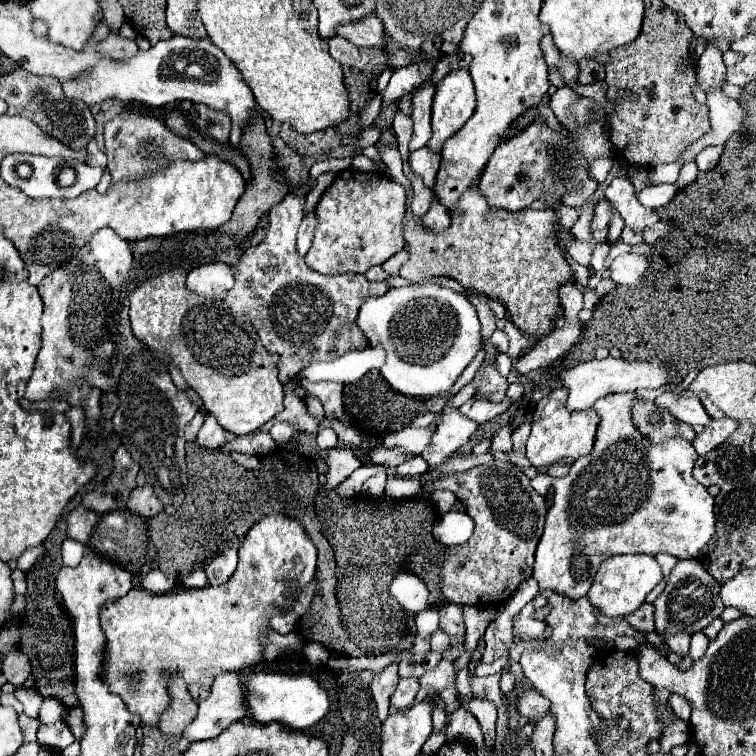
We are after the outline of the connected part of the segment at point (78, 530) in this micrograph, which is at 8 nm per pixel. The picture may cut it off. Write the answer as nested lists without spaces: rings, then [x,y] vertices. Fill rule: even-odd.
[[[85,506],[75,508],[75,510],[69,514],[69,518],[67,518],[67,536],[69,536],[69,538],[75,538],[75,540],[79,540],[79,542],[83,542],[83,544],[87,544],[91,532],[93,532],[93,528],[95,528],[95,524],[99,522],[99,516],[101,516],[101,514],[93,512],[93,510],[85,508]]]

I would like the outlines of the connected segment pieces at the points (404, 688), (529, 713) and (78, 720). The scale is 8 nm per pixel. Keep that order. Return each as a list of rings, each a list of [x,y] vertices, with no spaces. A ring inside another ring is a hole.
[[[401,678],[397,684],[397,690],[391,696],[391,706],[397,710],[409,708],[417,696],[417,690],[419,690],[417,678]]]
[[[529,690],[519,696],[519,712],[531,722],[539,722],[545,714],[549,714],[549,704],[537,690]]]
[[[79,706],[69,708],[69,712],[67,712],[67,716],[65,716],[65,722],[67,722],[67,726],[71,728],[75,740],[81,740],[81,738],[83,738],[83,710],[81,710]]]

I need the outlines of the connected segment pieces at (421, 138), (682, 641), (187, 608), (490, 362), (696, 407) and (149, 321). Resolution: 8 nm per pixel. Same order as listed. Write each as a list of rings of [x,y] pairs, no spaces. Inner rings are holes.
[[[431,82],[421,84],[413,92],[413,138],[411,138],[411,152],[417,148],[423,148],[431,138],[431,102],[435,86]]]
[[[679,632],[679,634],[671,636],[671,638],[667,638],[665,642],[671,648],[671,652],[675,652],[679,656],[687,656],[689,654],[689,640],[691,640],[691,636],[687,632]]]
[[[271,514],[247,532],[245,542],[238,550],[238,559],[235,574],[227,584],[219,588],[205,586],[169,594],[131,590],[123,598],[105,602],[101,606],[101,628],[107,638],[107,662],[103,668],[103,680],[109,684],[113,694],[119,694],[123,698],[131,712],[137,712],[141,716],[143,724],[157,726],[161,712],[169,708],[171,694],[169,686],[163,684],[163,674],[179,674],[187,686],[201,684],[203,688],[209,688],[219,672],[247,670],[263,660],[263,634],[271,632],[269,618],[277,610],[277,606],[291,610],[299,590],[313,580],[317,548],[297,520],[289,520],[281,514]],[[133,676],[139,676],[137,684],[133,684]]]
[[[483,340],[483,348],[487,350],[489,358],[483,364],[485,372],[483,372],[483,378],[479,382],[479,388],[477,388],[475,396],[491,400],[491,402],[501,402],[505,398],[505,390],[507,390],[509,382],[495,370],[495,356],[497,356],[495,348],[487,340]]]
[[[677,396],[671,404],[669,404],[669,412],[681,420],[687,422],[691,426],[701,424],[707,426],[711,422],[711,416],[705,412],[701,400],[697,396]]]
[[[175,268],[147,280],[131,294],[129,316],[133,334],[147,348],[165,352],[165,356],[181,370],[185,382],[201,396],[205,410],[213,414],[225,430],[237,436],[249,434],[283,410],[283,386],[275,370],[277,356],[271,356],[263,348],[255,328],[249,322],[245,322],[245,318],[231,316],[219,304],[189,292],[185,286],[185,276],[187,276],[185,270]]]

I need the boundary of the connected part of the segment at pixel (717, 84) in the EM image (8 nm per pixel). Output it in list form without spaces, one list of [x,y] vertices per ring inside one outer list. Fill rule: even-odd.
[[[707,44],[705,52],[697,60],[697,82],[703,92],[721,88],[725,84],[725,64],[721,50],[717,50],[713,44]]]

